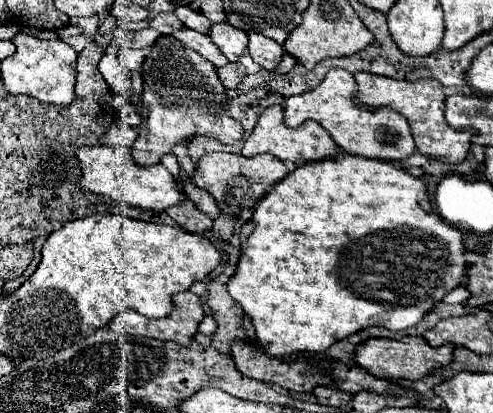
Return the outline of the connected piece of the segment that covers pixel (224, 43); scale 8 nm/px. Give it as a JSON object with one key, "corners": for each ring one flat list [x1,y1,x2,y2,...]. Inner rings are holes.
{"corners":[[229,23,213,25,211,31,209,31,209,37,211,37,211,41,219,47,219,51,231,63,235,63,239,59,239,55,247,47,247,33,245,31,239,31,237,27,231,27]]}

